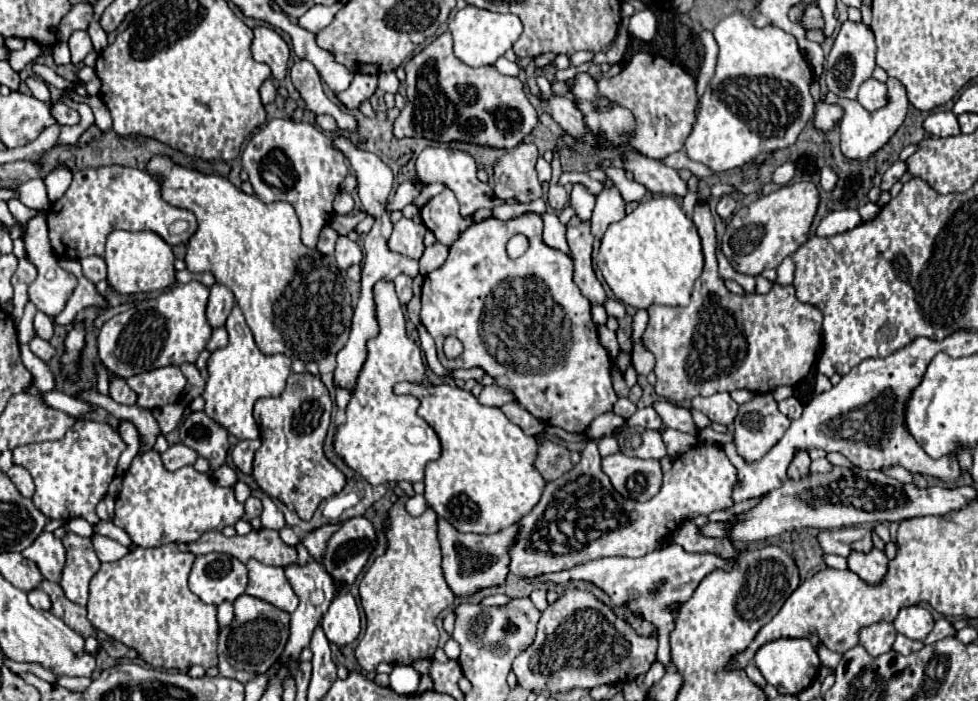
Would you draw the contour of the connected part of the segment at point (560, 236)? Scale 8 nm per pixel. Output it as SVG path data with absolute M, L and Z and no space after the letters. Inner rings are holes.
M545 213L541 219L545 221L543 243L553 247L553 249L559 249L563 253L569 253L569 247L567 247L567 241L565 241L565 225L557 219L557 215L555 213Z

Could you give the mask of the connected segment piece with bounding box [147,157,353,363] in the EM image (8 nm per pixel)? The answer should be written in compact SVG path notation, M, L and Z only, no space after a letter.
M153 157L149 163L147 163L147 173L149 175L161 175L161 193L163 193L163 199L175 207L181 207L181 209L187 209L187 211L193 211L195 217L197 217L197 233L189 239L187 243L187 269L191 273L213 273L217 283L229 287L235 295L235 301L237 305L241 307L243 315L245 315L245 321L247 325L251 327L253 331L253 337L255 337L255 343L257 347L261 349L263 355L275 355L275 353L283 353L291 359L301 359L303 363L309 363L309 361L321 361L323 357L327 355L337 355L339 349L343 349L343 345L347 343L347 333L351 331L351 317L353 317L353 303L351 303L351 293L345 285L345 279L341 275L341 271L337 269L333 257L325 257L321 255L317 249L309 249L307 245L301 243L299 239L299 219L295 215L295 209L287 203L263 203L259 201L255 195L247 195L243 193L241 189L237 189L235 185L231 185L227 179L223 177L217 177L217 175L201 175L193 169L185 169L185 167L179 167L179 165L173 165L167 157Z

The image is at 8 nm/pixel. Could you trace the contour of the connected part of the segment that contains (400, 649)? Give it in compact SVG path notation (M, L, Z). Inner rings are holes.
M399 499L387 519L387 537L389 537L389 547L383 557L375 559L371 569L365 573L359 593L361 593L361 605L367 615L367 631L357 643L355 657L357 663L365 671L375 671L379 663L389 663L389 665L411 665L417 659L431 659L433 651L437 649L439 641L439 631L435 627L435 617L453 605L455 595L451 593L445 577L443 577L443 555L439 549L439 533L435 529L437 525L437 513L433 509L427 509L421 517L411 517L405 511L405 499Z

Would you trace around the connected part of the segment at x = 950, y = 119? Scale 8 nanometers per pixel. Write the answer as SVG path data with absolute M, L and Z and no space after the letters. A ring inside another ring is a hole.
M939 111L939 113L931 113L925 123L923 129L933 135L933 137L951 137L951 135L959 135L959 125L957 125L957 117L951 111Z

